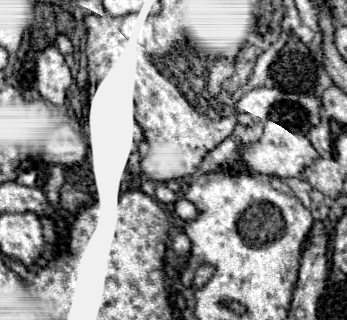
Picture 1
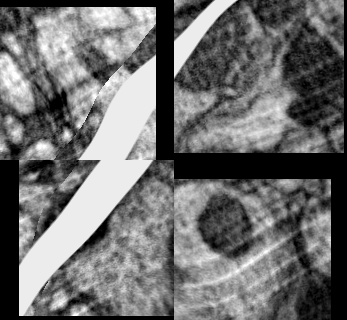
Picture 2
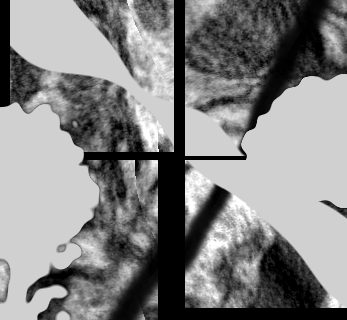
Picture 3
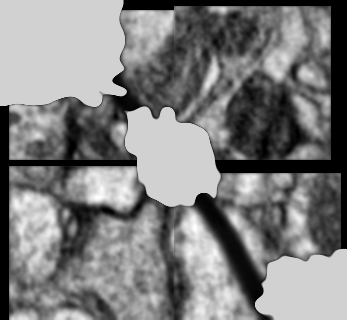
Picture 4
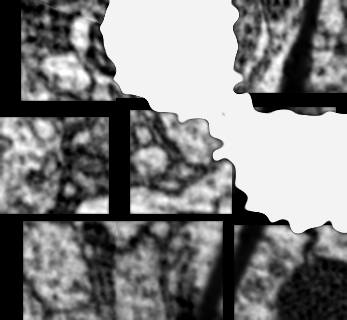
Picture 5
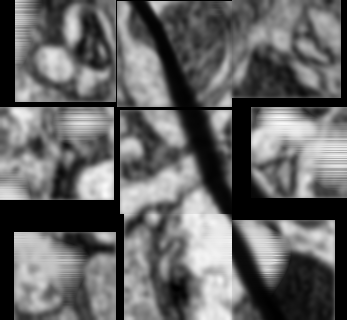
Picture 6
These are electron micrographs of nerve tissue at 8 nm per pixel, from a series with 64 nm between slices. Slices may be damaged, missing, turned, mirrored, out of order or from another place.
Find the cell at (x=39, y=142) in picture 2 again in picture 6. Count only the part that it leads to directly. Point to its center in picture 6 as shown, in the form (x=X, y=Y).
(x=128, y=150)

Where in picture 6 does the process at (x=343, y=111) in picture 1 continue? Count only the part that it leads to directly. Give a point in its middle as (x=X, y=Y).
(x=305, y=76)

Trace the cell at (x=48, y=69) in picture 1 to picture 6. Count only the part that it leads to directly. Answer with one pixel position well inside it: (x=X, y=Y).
(x=54, y=65)

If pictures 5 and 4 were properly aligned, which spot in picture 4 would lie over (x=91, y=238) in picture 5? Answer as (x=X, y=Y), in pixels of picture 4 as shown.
(x=69, y=205)

